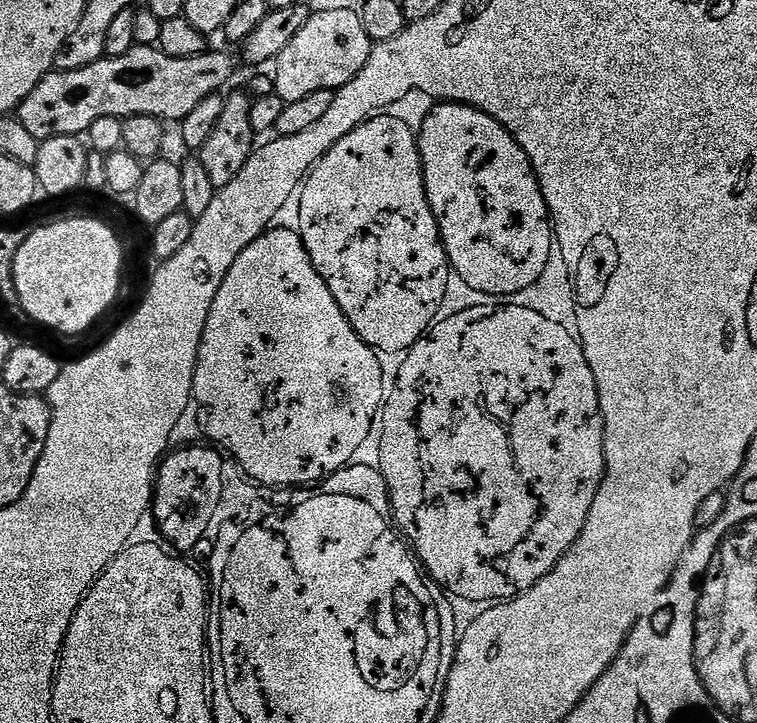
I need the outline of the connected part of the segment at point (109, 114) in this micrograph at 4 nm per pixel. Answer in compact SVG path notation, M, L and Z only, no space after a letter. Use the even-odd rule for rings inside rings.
M135 47L121 56L105 56L94 62L94 66L82 66L82 70L69 72L51 71L30 90L30 98L20 103L18 119L36 140L49 140L59 136L83 137L98 118L127 118L130 116L153 116L165 122L182 122L202 98L220 92L223 84L236 72L236 64L224 52L209 50L194 58L170 58L159 47Z

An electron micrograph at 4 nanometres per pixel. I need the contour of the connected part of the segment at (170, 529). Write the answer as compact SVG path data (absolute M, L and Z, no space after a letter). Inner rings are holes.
M202 450L178 454L164 466L164 469L157 472L155 482L160 486L157 516L160 517L165 535L170 536L182 548L192 546L196 538L202 534L220 494L218 458ZM179 476L184 480L176 480Z

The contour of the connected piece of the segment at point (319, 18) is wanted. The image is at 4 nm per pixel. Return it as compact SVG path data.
M328 8L325 12L313 11L312 16L298 30L298 34L286 50L274 62L275 95L284 99L285 104L298 102L314 90L335 90L346 86L366 66L374 41L362 26L359 11L353 8Z

